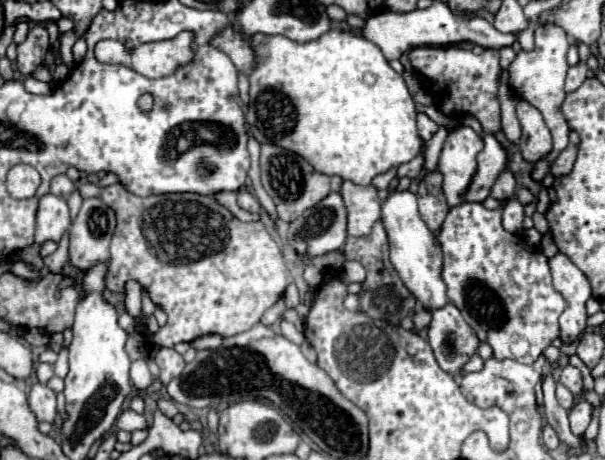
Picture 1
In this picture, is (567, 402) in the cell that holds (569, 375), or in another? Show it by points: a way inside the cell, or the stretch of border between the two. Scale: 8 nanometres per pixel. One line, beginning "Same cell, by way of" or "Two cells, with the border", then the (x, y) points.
Two cells, with the border (558, 382), (566, 386), (566, 388), (568, 388), (568, 390), (570, 390), (570, 392), (572, 392), (572, 394), (574, 394), (574, 396), (577, 398)

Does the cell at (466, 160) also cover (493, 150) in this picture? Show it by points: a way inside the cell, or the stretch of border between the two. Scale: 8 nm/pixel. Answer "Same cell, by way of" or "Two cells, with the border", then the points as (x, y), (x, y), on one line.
Two cells, with the border (465, 201), (466, 192), (472, 183), (474, 174), (477, 172), (477, 155), (484, 149), (480, 132)

